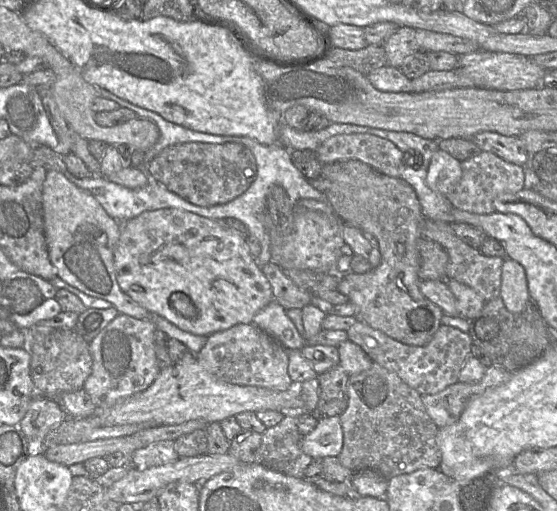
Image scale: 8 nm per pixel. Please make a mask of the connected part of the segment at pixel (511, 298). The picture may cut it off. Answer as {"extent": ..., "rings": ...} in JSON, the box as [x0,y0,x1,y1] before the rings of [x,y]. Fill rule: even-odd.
{"extent":[500,257,530,313],"rings":[[[509,257],[502,265],[500,297],[512,313],[521,312],[530,299],[524,267]]]}

